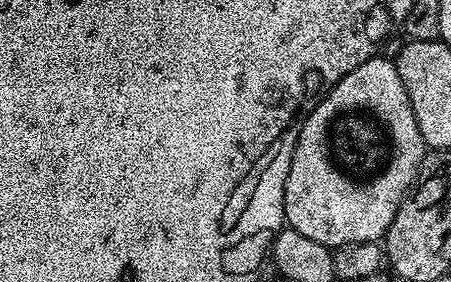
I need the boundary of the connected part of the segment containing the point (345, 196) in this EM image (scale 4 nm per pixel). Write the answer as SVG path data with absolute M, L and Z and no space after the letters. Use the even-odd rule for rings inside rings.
M375 54L344 74L303 122L284 186L285 223L331 250L352 242L381 241L407 190L414 185L427 152L420 126L416 126L416 114L412 114L412 102L408 102L408 90L400 82L397 63Z

